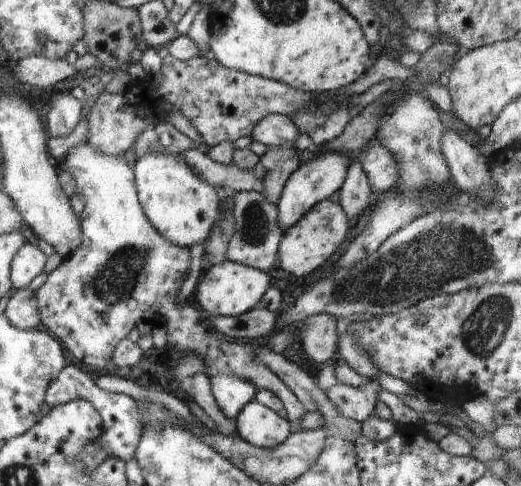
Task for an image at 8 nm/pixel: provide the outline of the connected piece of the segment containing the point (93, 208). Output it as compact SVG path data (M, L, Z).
M83 142L77 144L65 156L60 169L69 172L76 182L75 194L84 198L85 206L78 216L81 224L81 244L71 254L71 258L64 259L62 264L47 276L45 284L34 292L42 329L60 342L69 357L80 361L81 364L84 363L85 367L94 373L105 368L114 369L111 358L117 344L127 338L139 322L161 324L167 330L166 348L171 356L199 354L205 360L209 378L213 374L233 374L237 378L253 382L257 391L273 392L284 405L286 420L291 429L297 431L303 414L308 411L299 402L299 398L269 368L265 368L265 364L261 364L255 358L255 350L259 350L260 343L227 342L219 338L218 334L210 328L210 324L201 316L199 307L193 299L177 304L177 292L182 288L181 284L184 284L187 268L190 268L190 249L177 246L171 240L164 238L147 220L139 203L134 171L124 156L95 152L87 142Z

